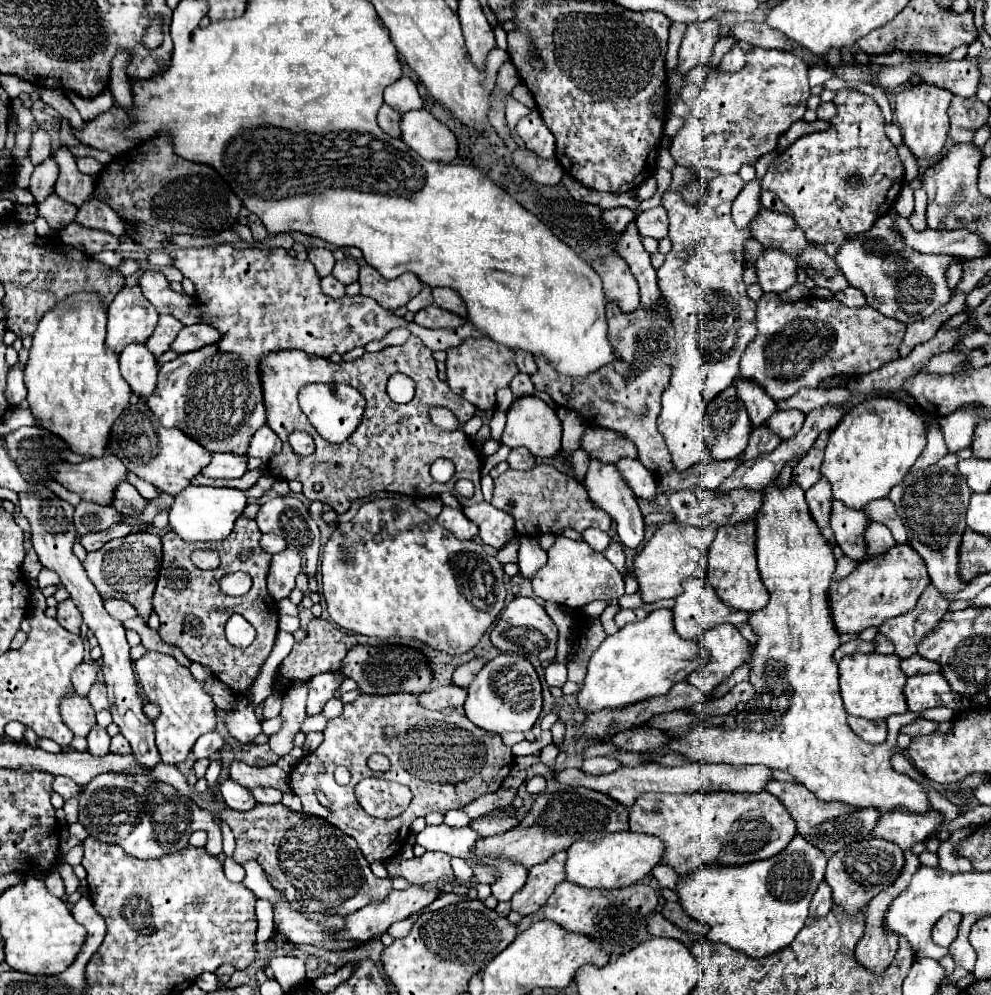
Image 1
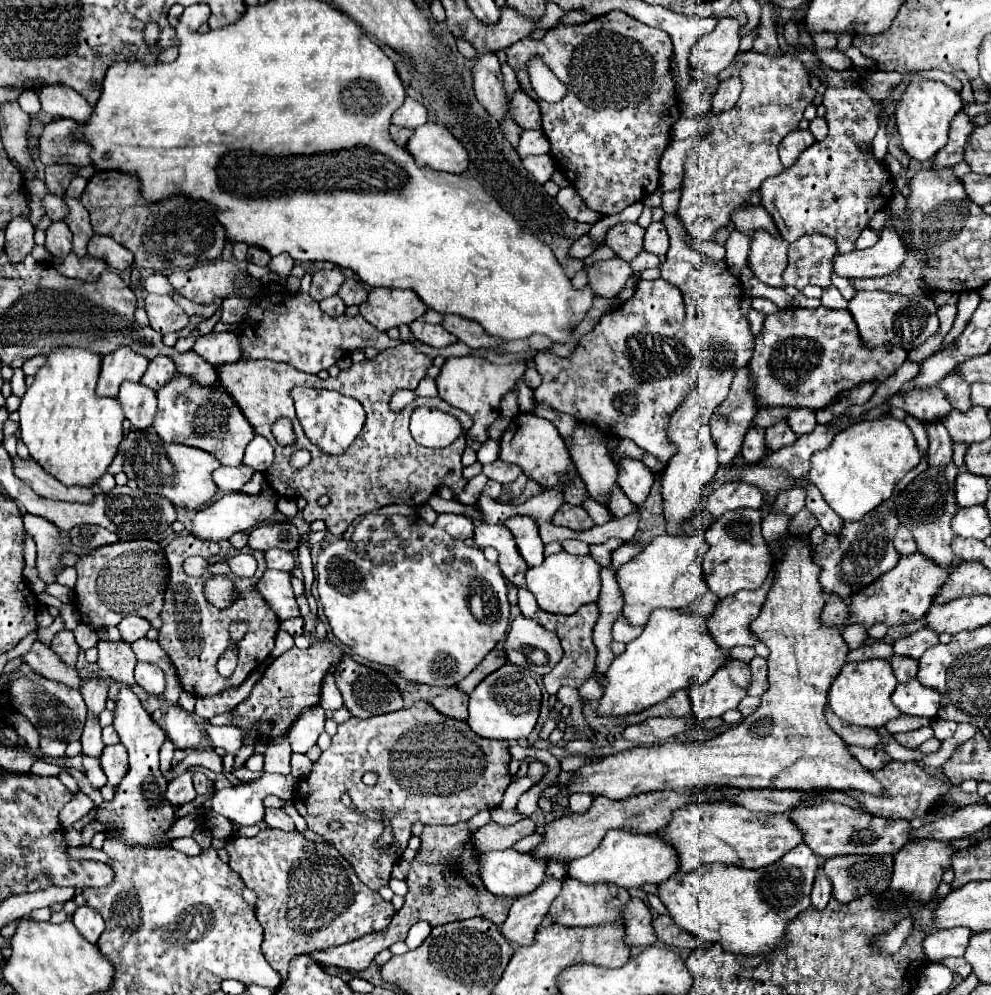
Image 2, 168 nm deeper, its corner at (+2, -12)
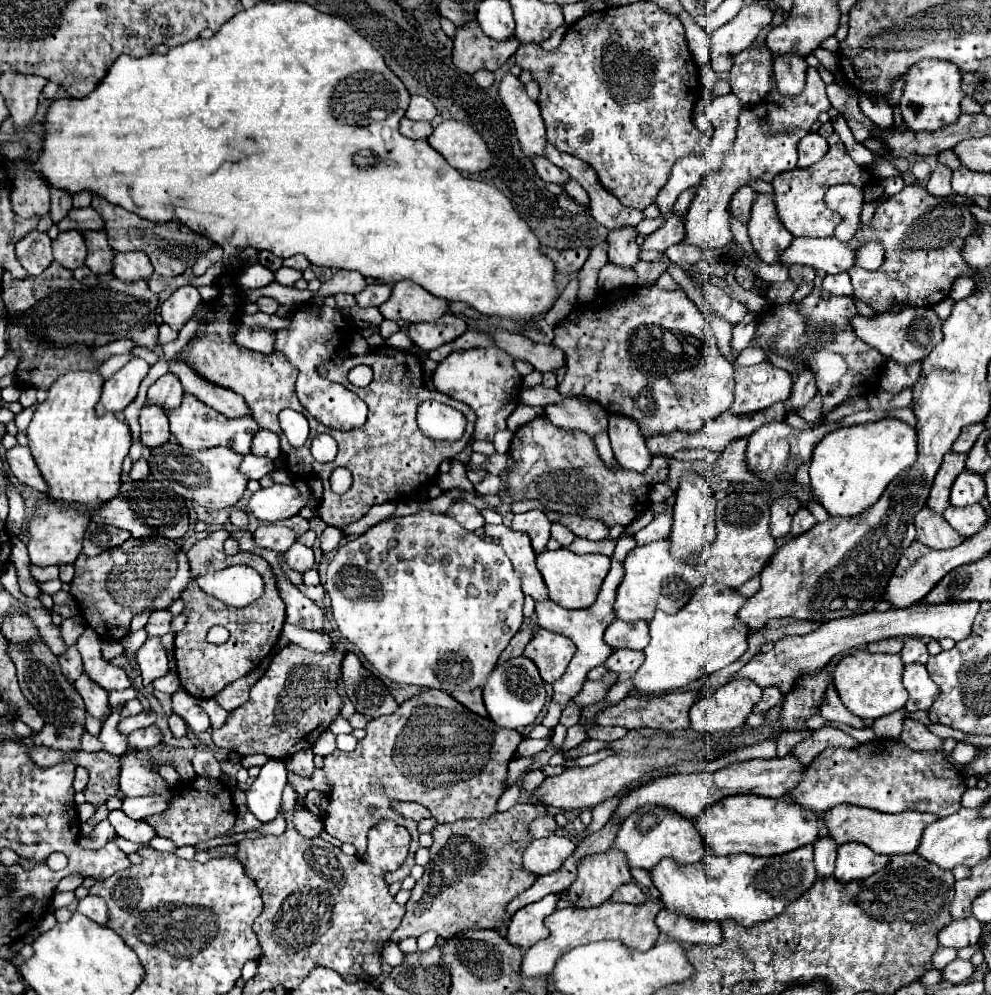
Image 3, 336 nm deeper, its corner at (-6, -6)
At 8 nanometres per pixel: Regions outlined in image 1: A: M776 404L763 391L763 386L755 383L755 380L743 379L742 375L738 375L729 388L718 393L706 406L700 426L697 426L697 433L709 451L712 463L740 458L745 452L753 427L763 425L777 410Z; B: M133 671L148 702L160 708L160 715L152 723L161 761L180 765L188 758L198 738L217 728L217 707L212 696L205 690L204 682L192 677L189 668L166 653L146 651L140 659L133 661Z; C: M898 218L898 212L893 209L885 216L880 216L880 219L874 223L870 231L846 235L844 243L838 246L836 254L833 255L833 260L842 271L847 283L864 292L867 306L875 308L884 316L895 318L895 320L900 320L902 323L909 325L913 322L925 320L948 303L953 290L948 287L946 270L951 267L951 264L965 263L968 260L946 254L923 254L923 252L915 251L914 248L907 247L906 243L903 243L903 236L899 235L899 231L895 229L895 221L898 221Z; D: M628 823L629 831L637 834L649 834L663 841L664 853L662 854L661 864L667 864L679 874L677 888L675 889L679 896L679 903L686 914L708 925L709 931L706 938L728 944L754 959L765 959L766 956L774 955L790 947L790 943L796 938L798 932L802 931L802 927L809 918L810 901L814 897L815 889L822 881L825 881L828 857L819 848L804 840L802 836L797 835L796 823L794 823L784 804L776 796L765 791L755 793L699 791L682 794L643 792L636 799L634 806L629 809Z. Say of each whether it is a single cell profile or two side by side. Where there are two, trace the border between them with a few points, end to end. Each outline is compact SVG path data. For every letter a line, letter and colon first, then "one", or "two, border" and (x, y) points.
A: two, border (732, 384), (737, 397), (747, 412), (752, 427)
B: one
C: one
D: two, border (796, 834), (779, 852), (766, 859), (732, 866), (705, 864), (686, 875), (679, 876)

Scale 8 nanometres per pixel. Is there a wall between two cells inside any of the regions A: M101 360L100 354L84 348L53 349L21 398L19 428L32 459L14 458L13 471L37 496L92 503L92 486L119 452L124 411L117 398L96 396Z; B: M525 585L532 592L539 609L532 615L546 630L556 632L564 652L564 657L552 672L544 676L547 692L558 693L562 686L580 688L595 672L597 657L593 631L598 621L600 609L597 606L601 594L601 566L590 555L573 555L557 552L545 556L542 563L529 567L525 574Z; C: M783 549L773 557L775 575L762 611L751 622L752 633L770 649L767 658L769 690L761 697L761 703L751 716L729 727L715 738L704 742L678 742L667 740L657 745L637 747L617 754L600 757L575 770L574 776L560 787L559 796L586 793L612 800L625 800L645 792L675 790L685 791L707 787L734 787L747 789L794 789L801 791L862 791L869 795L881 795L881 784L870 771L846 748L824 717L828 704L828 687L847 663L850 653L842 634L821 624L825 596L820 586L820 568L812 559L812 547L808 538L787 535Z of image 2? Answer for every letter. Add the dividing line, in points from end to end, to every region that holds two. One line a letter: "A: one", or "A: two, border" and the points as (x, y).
A: two, border (32, 459), (61, 483), (91, 489)
B: two, border (596, 603), (585, 603), (570, 614), (551, 613), (544, 609), (539, 609)
C: one

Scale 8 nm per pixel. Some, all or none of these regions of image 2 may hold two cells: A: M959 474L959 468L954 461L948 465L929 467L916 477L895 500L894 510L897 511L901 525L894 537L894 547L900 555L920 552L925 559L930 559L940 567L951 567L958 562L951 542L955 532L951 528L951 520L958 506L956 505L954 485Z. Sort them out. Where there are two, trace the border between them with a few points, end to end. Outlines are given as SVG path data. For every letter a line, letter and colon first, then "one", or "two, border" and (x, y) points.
A: two, border (900, 525), (903, 525), (911, 533), (917, 551)

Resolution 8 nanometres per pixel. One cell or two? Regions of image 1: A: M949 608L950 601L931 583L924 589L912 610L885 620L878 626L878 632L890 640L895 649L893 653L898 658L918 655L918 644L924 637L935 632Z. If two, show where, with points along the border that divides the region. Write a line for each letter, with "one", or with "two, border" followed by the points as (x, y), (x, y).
A: one

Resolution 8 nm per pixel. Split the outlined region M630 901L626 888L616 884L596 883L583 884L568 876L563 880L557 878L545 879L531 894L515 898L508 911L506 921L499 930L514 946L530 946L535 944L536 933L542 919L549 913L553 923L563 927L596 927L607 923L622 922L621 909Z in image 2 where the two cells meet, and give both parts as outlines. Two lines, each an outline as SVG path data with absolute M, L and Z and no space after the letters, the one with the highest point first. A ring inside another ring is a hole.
M568 876L563 878L560 895L550 905L549 914L553 917L553 923L563 927L596 927L622 922L621 909L629 901L630 894L626 888L609 883L583 884Z
M545 879L531 894L515 898L506 921L499 930L514 946L535 944L542 919L549 913L553 900L560 895L562 880Z

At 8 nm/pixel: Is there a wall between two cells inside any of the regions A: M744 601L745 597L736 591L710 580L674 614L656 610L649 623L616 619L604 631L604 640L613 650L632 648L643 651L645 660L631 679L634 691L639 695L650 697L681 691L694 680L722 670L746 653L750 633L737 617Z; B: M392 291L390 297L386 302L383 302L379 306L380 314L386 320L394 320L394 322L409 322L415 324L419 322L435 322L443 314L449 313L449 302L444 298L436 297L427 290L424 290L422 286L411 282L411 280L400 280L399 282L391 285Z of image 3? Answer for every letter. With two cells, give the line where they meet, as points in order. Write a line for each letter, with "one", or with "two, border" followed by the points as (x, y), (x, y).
A: two, border (649, 623), (648, 642), (644, 646), (643, 651)
B: one

